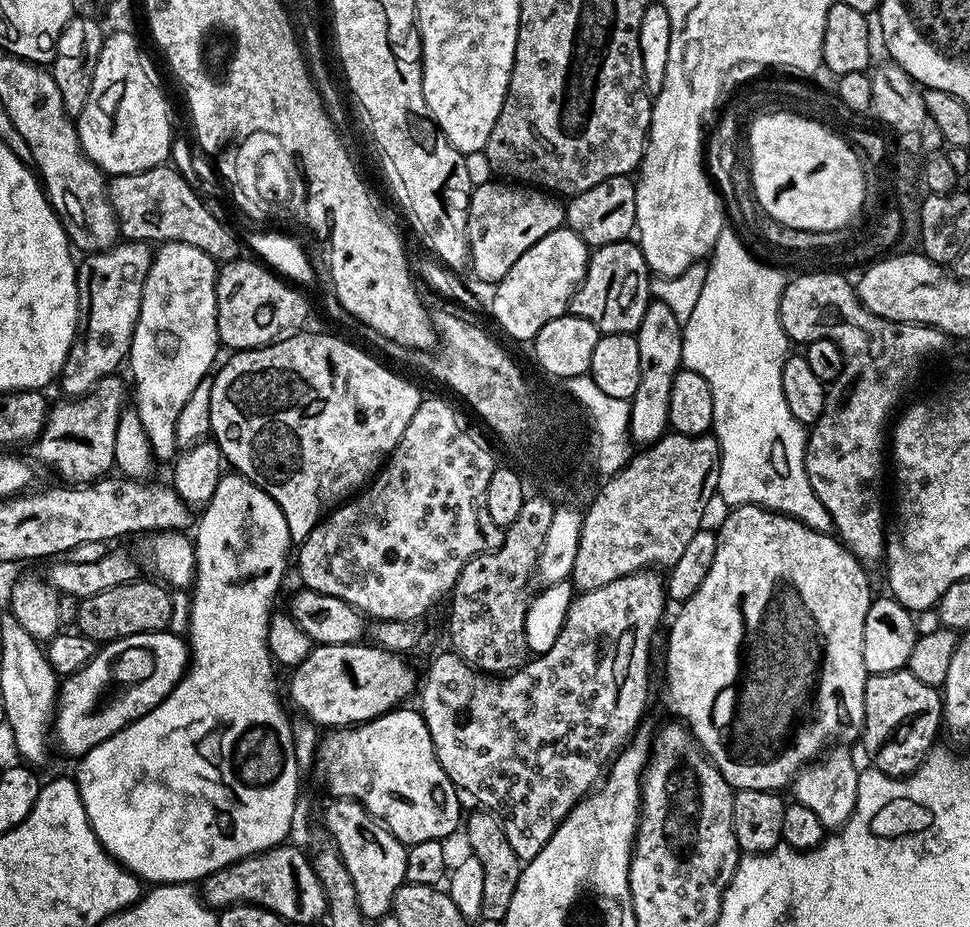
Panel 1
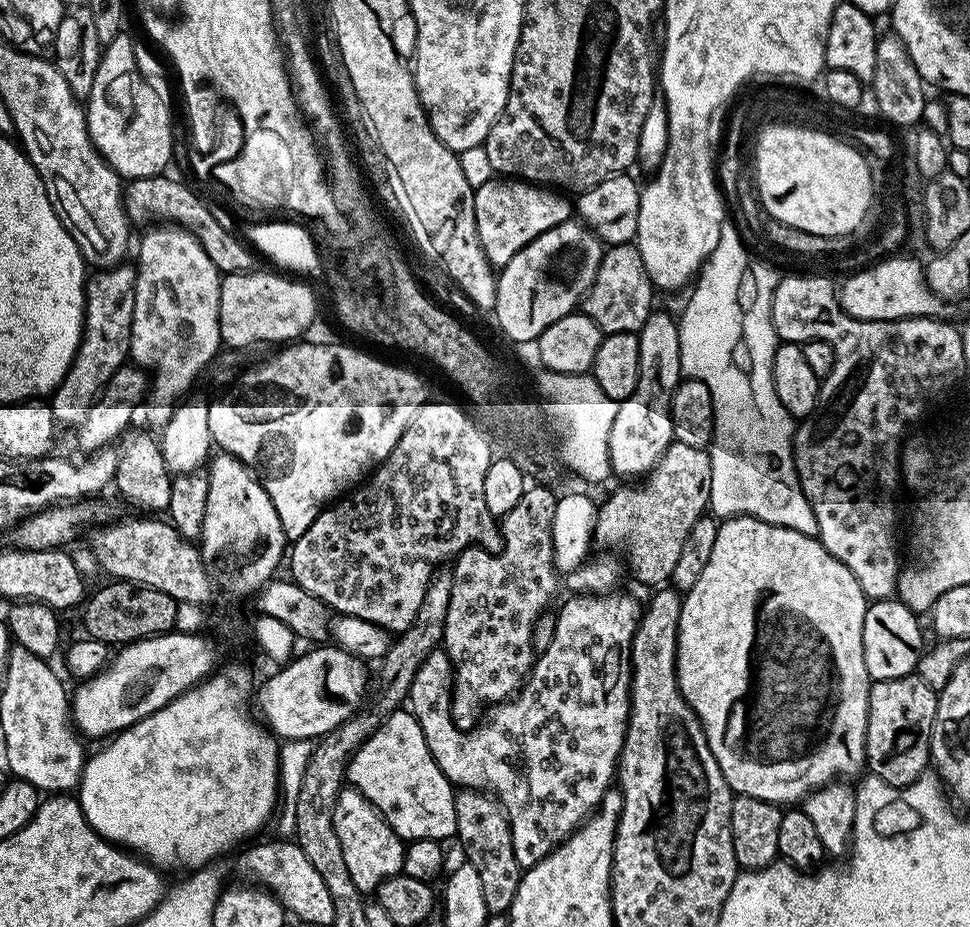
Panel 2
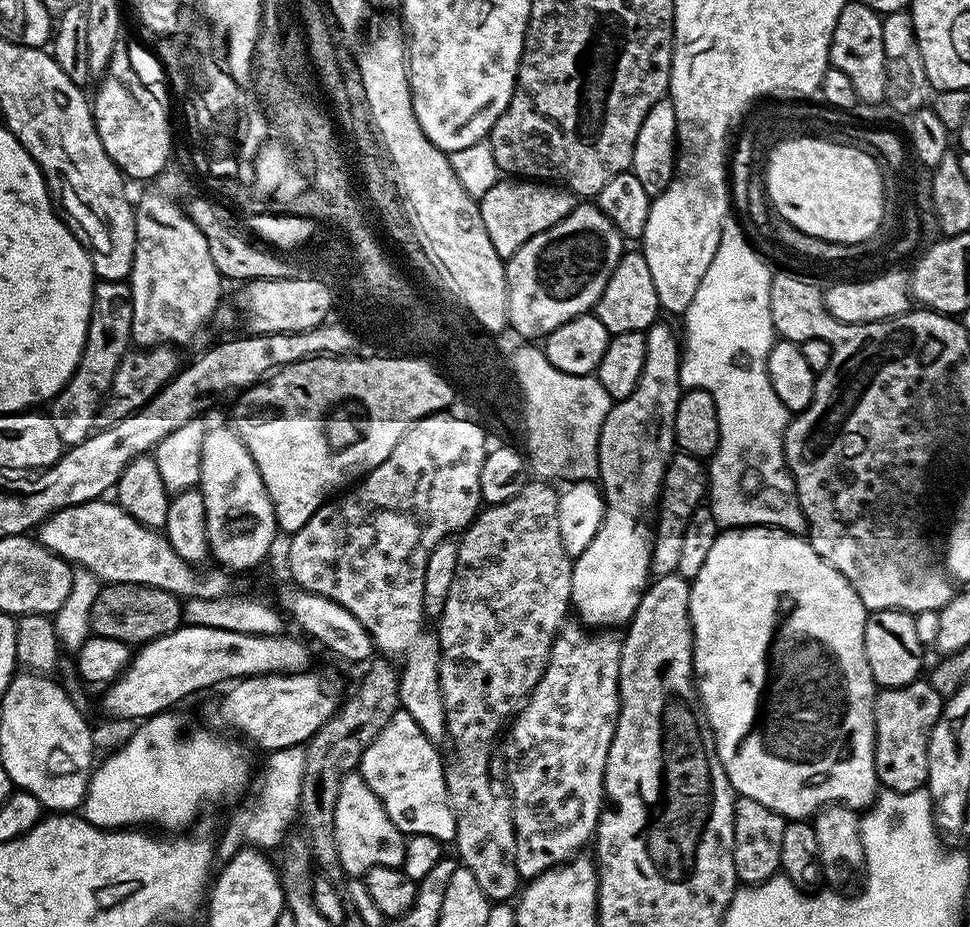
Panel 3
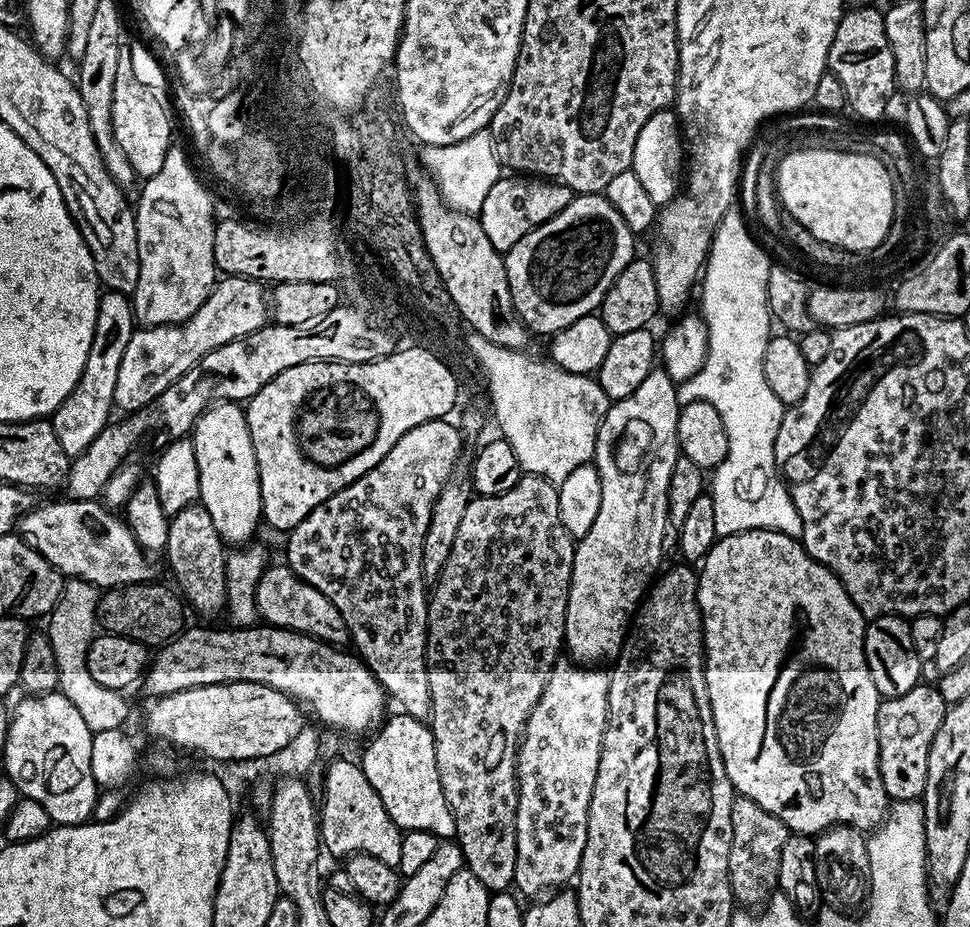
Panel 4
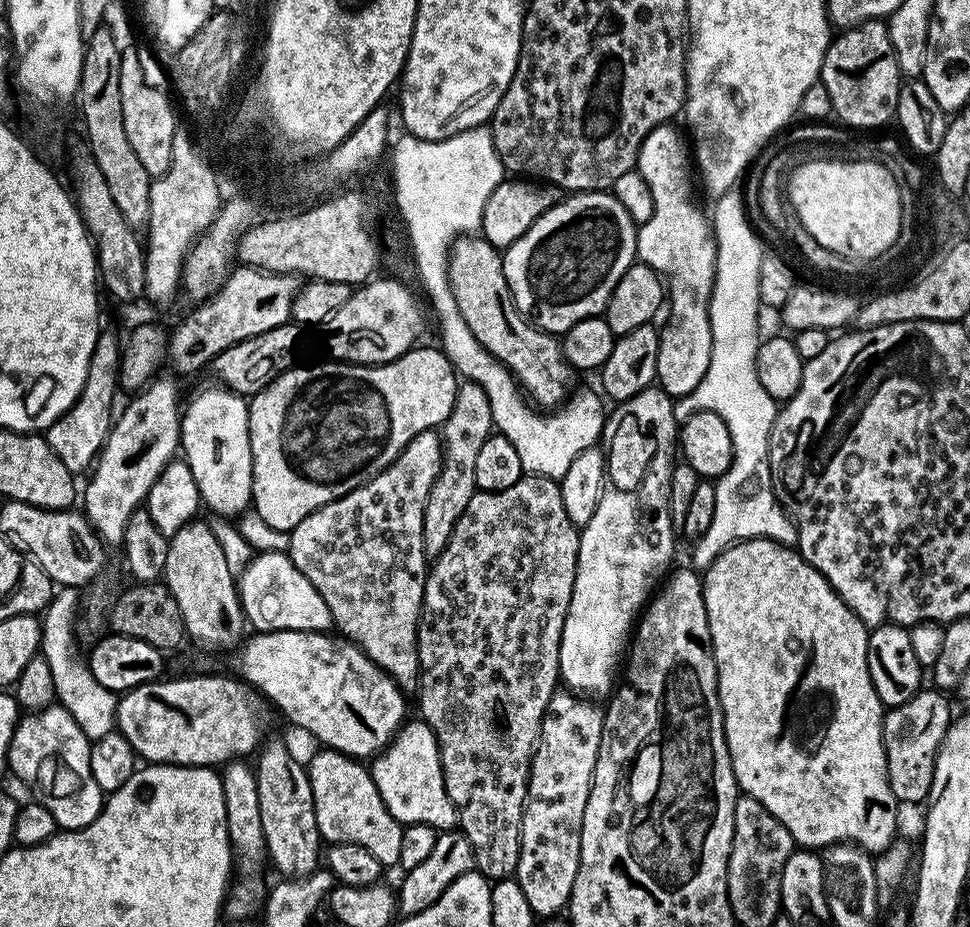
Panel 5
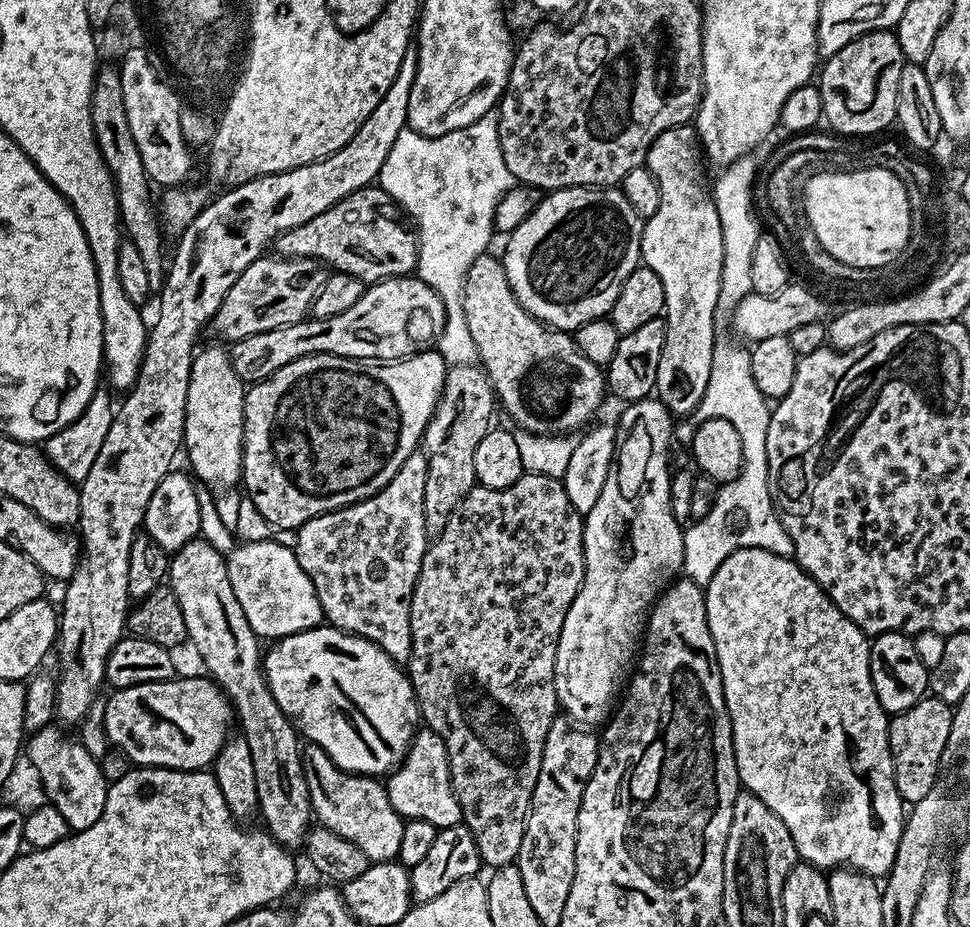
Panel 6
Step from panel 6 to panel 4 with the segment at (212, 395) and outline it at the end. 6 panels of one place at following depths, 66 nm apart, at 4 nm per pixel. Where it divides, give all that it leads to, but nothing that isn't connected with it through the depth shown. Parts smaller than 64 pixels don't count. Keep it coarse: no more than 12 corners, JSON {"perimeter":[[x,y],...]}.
{"perimeter":[[239,403],[190,433],[199,503],[228,546],[262,524],[258,462]]}

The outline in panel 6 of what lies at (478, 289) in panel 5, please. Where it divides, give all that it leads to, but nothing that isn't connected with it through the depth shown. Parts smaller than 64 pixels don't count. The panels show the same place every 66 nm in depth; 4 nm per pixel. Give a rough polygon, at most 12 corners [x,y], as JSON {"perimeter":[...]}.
{"perimeter":[[479,256],[464,313],[517,429],[566,436],[606,397],[601,365],[541,324]]}

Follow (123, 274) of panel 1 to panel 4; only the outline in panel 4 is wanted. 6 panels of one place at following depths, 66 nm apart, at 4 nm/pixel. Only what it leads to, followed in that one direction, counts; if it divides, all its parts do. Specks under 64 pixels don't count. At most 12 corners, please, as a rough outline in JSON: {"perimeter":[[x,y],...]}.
{"perimeter":[[125,293],[101,295],[90,354],[50,417],[70,458],[114,412],[137,324]]}

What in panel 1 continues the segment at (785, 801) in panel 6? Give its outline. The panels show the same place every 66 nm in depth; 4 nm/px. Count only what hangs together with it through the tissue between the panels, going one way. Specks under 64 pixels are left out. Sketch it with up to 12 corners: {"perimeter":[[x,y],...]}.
{"perimeter":[[741,504],[668,628],[668,708],[733,789],[864,726],[874,591]]}

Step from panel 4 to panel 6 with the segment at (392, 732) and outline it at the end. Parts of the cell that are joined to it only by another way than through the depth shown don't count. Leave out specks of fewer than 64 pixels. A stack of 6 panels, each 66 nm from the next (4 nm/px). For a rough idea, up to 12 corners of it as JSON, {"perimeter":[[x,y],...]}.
{"perimeter":[[421,727],[387,777],[390,806],[439,830],[461,823],[446,746]]}

